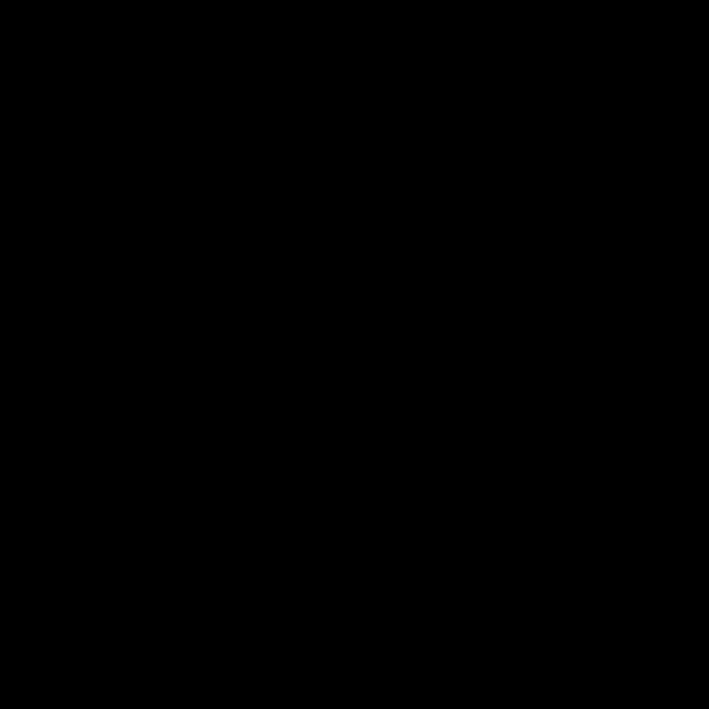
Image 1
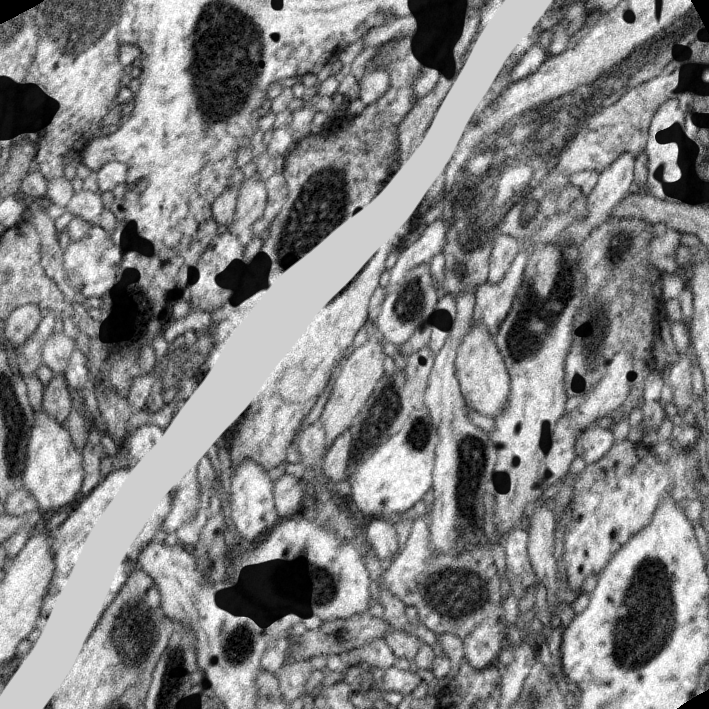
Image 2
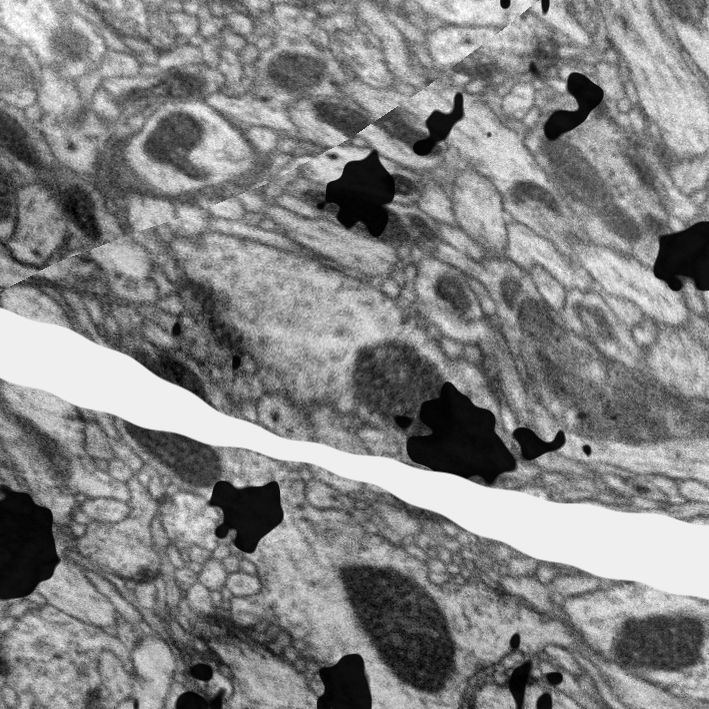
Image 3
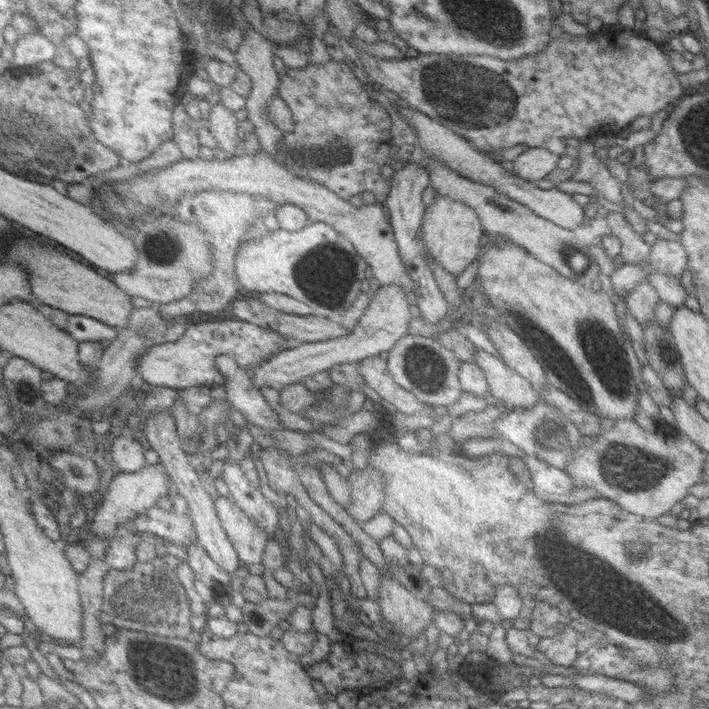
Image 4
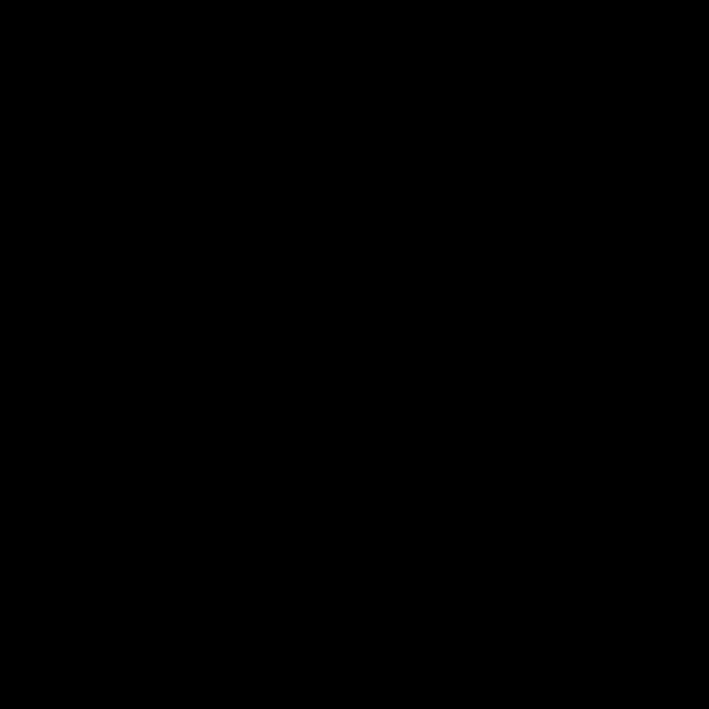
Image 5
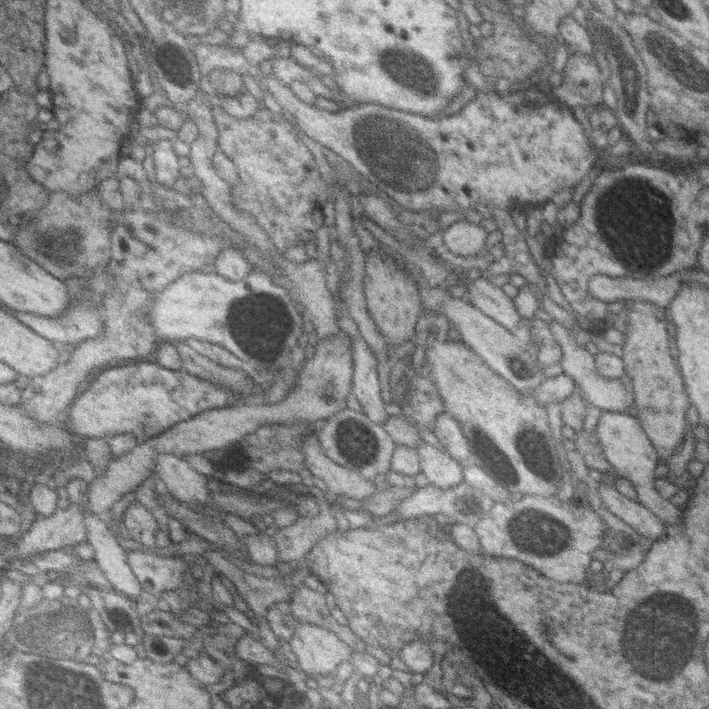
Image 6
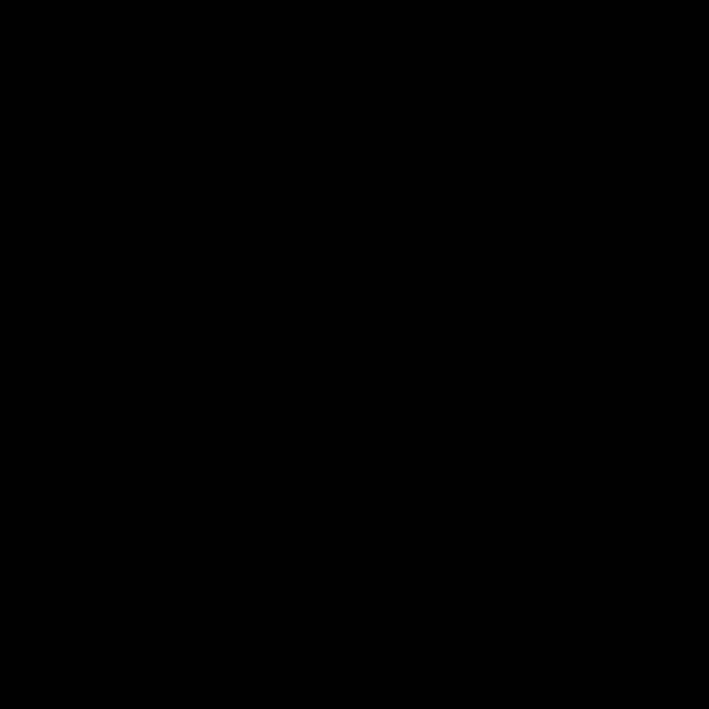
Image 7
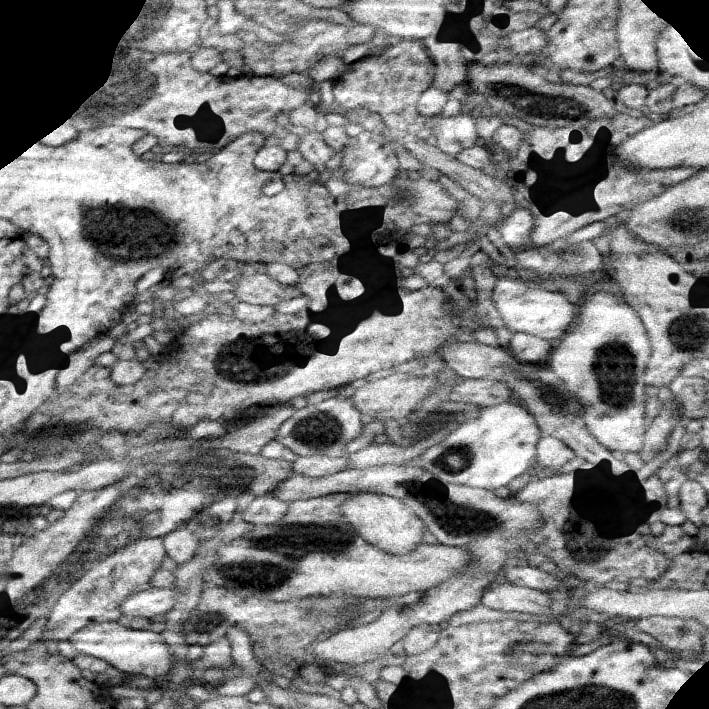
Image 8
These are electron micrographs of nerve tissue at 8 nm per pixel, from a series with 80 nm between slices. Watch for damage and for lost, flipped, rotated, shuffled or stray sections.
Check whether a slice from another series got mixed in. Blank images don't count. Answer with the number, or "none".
none

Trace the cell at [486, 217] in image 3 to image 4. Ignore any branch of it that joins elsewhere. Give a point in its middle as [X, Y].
[453, 231]

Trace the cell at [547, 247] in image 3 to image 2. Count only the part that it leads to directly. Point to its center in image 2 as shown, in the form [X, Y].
[492, 301]

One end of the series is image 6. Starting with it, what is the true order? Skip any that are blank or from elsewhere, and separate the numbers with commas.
6, 4, 8, 2, 3

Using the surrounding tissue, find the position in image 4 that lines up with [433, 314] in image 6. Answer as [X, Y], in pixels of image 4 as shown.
[493, 230]

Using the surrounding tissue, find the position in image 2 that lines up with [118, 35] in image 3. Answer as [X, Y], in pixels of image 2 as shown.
[314, 701]

